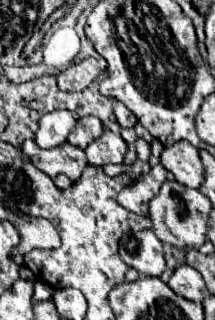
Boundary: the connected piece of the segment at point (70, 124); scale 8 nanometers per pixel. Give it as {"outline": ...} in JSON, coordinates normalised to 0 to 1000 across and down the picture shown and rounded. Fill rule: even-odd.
{"outline":[[[237,347],[181,372],[181,409],[163,447],[200,466],[265,459],[312,441],[312,422],[349,403],[349,366],[321,347]]]}

